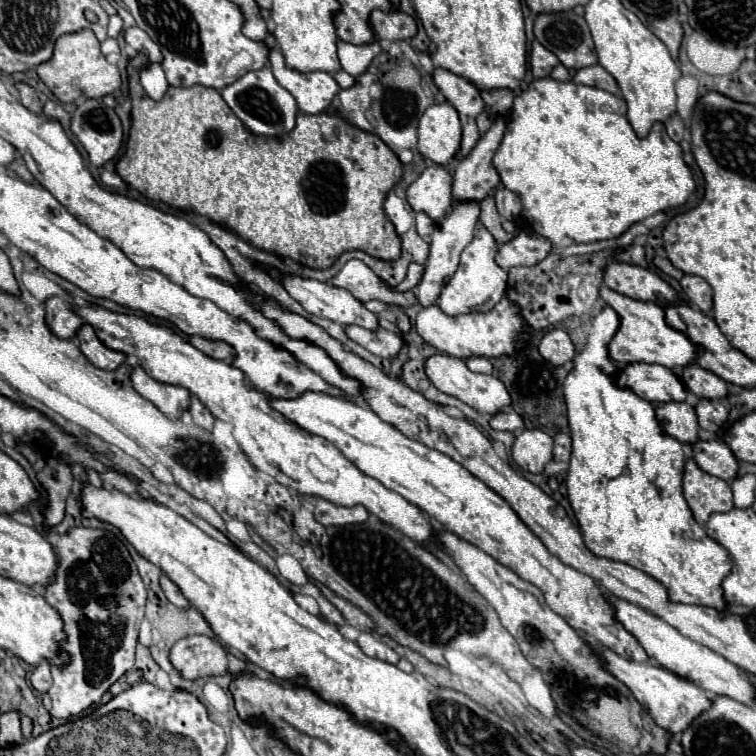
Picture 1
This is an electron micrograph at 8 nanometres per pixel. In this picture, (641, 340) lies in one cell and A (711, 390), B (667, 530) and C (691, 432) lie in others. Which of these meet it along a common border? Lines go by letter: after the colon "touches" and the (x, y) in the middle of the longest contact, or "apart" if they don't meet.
A: touches (687, 365)
B: touches (617, 329)
C: apart

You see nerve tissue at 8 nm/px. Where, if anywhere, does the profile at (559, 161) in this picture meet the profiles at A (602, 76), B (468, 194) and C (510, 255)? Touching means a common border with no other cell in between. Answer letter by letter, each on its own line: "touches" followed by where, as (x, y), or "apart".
A: touches (596, 87)
B: touches (497, 149)
C: touches (542, 236)

